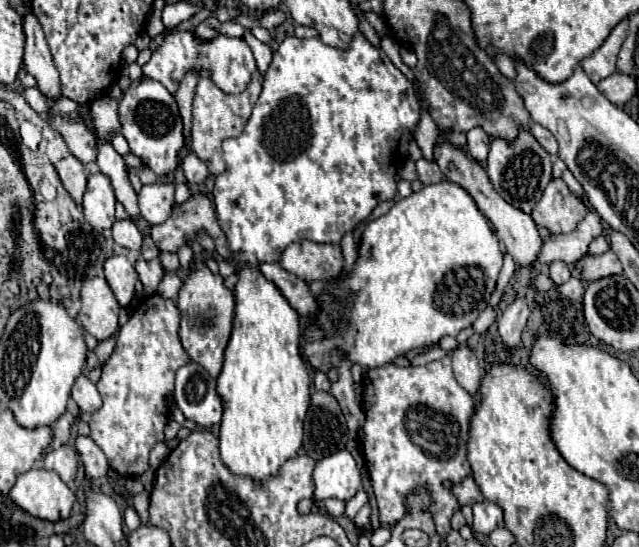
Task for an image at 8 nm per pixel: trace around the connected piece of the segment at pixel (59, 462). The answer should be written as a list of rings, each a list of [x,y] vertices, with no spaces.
[[[61,445],[59,449],[51,449],[43,455],[43,467],[55,471],[61,481],[71,483],[77,477],[79,457],[71,445]]]

